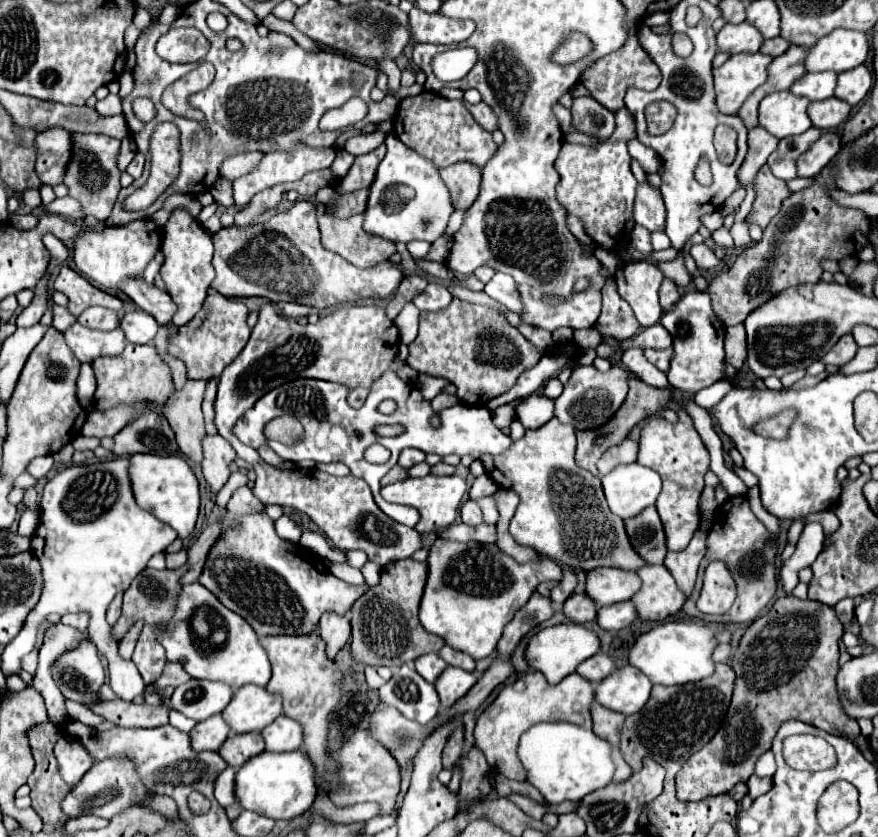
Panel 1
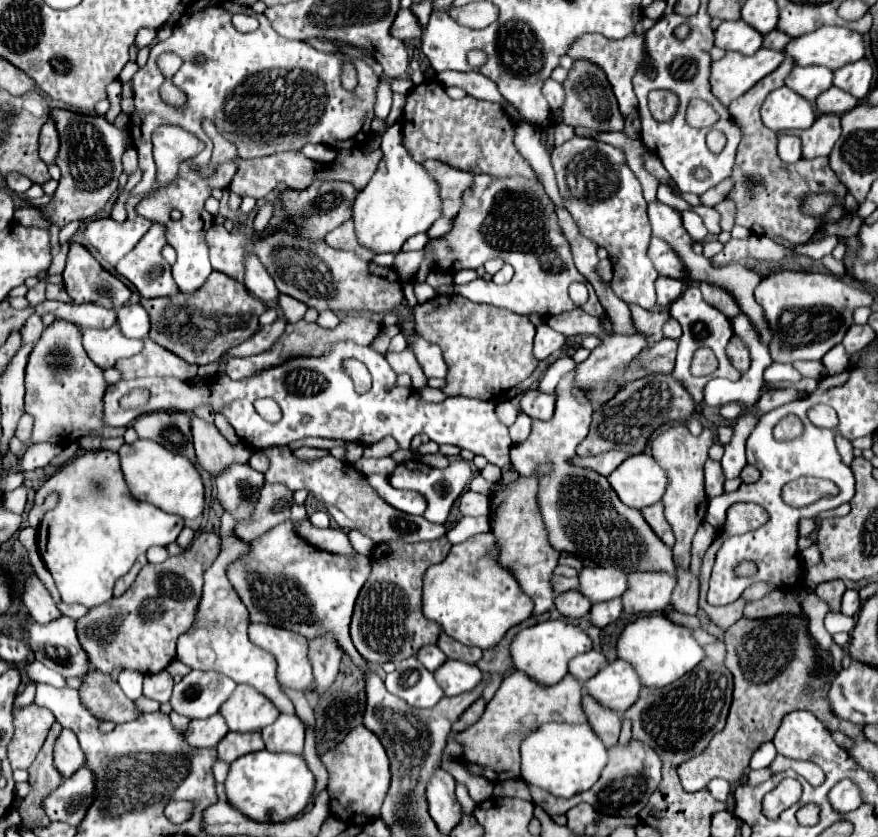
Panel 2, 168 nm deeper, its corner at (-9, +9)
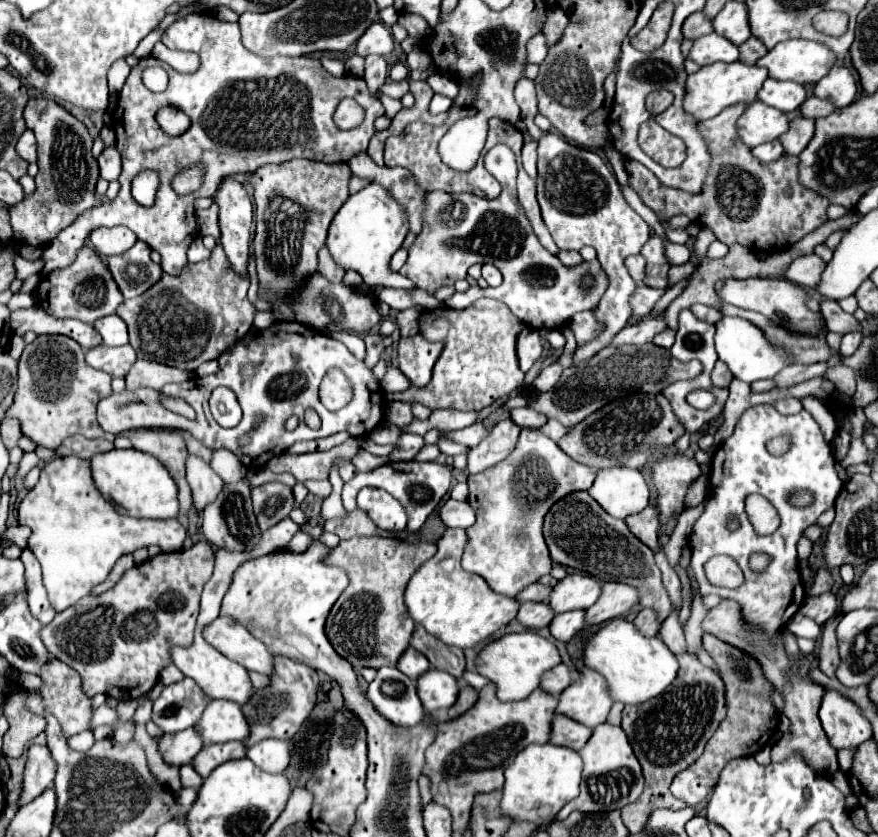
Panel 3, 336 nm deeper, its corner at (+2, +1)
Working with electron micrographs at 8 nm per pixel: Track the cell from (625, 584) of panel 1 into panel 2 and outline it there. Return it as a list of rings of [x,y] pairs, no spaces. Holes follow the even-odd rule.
[[[588,566],[580,572],[580,592],[594,604],[622,596],[628,588],[628,574],[614,566]]]

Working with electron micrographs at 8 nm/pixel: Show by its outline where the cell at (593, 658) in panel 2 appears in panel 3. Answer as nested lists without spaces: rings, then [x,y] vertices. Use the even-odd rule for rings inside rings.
[[[557,664],[541,676],[539,688],[547,690],[547,694],[551,694],[551,696],[559,696],[563,692],[563,688],[567,688],[569,682],[571,682],[569,668],[565,664]]]

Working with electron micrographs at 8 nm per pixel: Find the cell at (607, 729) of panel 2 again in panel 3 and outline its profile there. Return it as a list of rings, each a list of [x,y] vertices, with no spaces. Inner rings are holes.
[[[563,714],[553,716],[551,738],[549,738],[551,744],[581,750],[581,746],[587,742],[589,736],[591,736],[591,728],[581,726],[579,722],[575,722],[575,720],[571,720],[571,718],[563,716]]]

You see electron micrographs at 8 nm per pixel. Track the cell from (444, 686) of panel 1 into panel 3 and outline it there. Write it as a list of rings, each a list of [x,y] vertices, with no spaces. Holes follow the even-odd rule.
[[[427,670],[417,678],[417,694],[427,712],[443,712],[447,710],[459,692],[459,684],[451,674],[443,674],[441,670]]]

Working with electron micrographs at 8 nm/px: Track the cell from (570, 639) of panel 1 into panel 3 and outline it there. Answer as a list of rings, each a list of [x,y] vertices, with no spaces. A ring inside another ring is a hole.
[[[521,632],[521,634],[505,634],[503,638],[489,642],[477,654],[475,670],[497,686],[497,698],[501,702],[509,702],[527,698],[527,694],[531,694],[537,688],[541,674],[551,670],[551,666],[557,666],[559,662],[561,662],[559,652],[549,640],[545,640],[535,632]]]

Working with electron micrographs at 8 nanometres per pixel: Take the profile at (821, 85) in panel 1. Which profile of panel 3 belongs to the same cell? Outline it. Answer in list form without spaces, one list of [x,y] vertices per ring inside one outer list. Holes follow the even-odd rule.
[[[767,78],[761,92],[757,94],[757,98],[761,102],[765,102],[767,106],[773,106],[773,108],[789,114],[801,106],[801,102],[807,98],[807,94],[805,94],[805,88],[799,86],[797,82],[779,82],[779,80]]]

